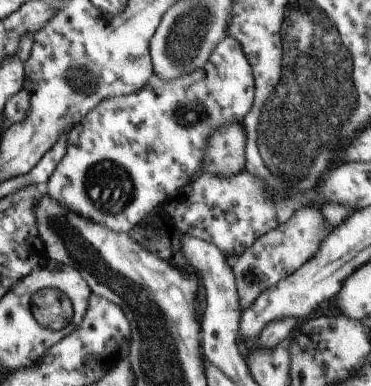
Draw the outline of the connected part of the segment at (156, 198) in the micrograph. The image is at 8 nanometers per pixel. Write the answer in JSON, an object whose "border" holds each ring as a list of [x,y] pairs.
{"border":[[[226,34],[215,45],[209,58],[207,58],[207,62],[204,62],[201,68],[191,71],[188,75],[179,76],[172,81],[166,82],[157,78],[157,75],[152,74],[147,84],[139,92],[103,99],[94,109],[87,112],[75,126],[72,126],[66,132],[66,149],[58,160],[57,166],[52,170],[51,176],[48,178],[48,182],[43,189],[48,194],[48,197],[52,198],[52,201],[64,206],[68,211],[78,214],[87,220],[95,221],[100,226],[104,226],[105,229],[111,229],[116,233],[128,233],[143,218],[151,214],[155,208],[160,208],[161,204],[175,193],[175,190],[178,190],[179,187],[182,187],[200,173],[202,150],[206,138],[222,124],[233,121],[239,123],[243,115],[251,108],[253,97],[254,82],[250,64],[247,62],[240,44],[232,36]]]}

